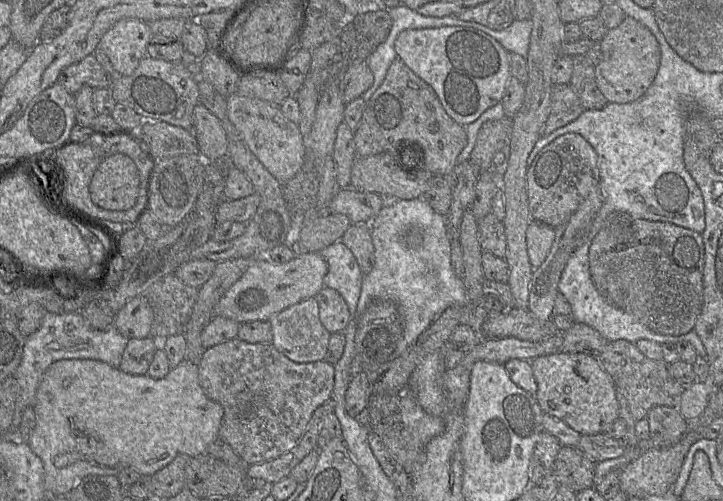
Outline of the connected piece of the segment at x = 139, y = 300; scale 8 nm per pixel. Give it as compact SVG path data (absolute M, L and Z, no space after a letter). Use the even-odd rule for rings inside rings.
M138 295L116 313L113 325L128 339L143 339L152 335L152 323L152 308L145 297Z

